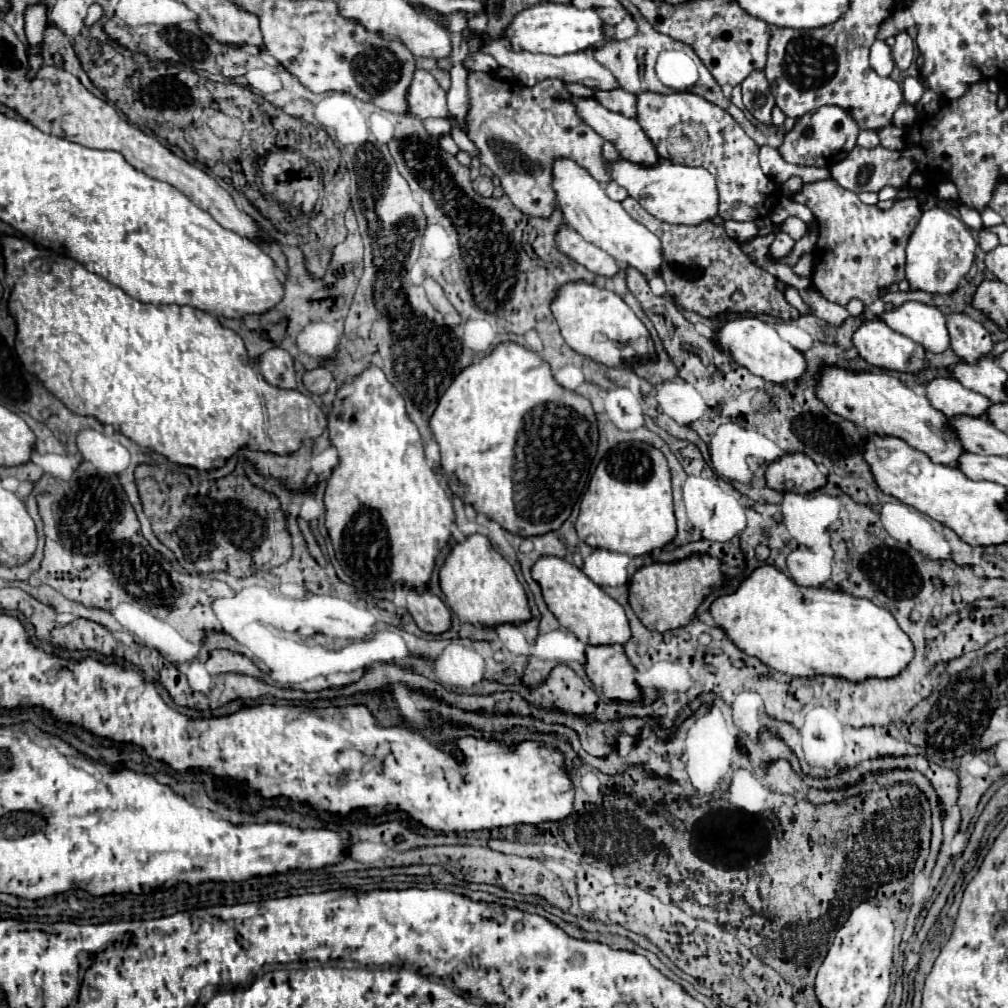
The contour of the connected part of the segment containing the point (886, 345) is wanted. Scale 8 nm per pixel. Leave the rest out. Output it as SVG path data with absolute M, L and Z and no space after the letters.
M871 320L865 322L855 334L853 334L853 344L863 360L867 360L871 366L883 368L883 370L893 370L893 372L907 372L907 374L917 374L927 368L927 358L923 346L913 342L911 338L891 330L883 320Z

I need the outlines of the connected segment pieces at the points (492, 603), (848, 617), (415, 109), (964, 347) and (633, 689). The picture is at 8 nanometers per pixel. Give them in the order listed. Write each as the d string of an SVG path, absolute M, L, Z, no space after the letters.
M481 534L469 536L463 544L457 544L451 550L439 572L439 582L443 594L447 596L447 606L461 622L495 628L501 624L521 624L531 620L525 588L517 580L511 564L495 552L491 542Z
M761 566L741 586L711 604L711 616L729 634L733 644L745 654L759 658L763 664L789 676L837 676L849 682L865 682L867 678L895 678L915 656L911 638L899 628L893 614L871 600L853 598L841 590L803 588L779 572L775 566Z
M415 70L415 78L409 86L407 100L409 100L409 114L425 120L429 116L435 118L447 118L447 92L437 84L437 80L425 72L425 70Z
M947 314L947 328L951 334L951 350L967 364L977 364L979 358L993 350L989 332L965 314Z
M615 644L615 646L587 646L585 670L587 670L587 676L593 682L593 686L601 688L609 700L641 702L643 694L641 694L639 684L635 682L635 666L629 662L623 646L619 646L619 644Z

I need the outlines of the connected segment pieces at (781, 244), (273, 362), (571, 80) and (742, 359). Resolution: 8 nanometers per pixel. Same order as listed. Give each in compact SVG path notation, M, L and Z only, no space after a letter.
M779 232L777 234L777 238L775 238L775 242L771 244L771 254L773 256L785 256L785 254L789 254L789 250L793 248L793 244L795 244L795 240L789 236L789 234L785 234L785 232Z
M271 348L259 356L259 372L263 378L279 388L295 388L293 358L283 348Z
M497 38L497 40L485 40L481 44L481 52L491 54L499 62L499 66L509 68L513 72L513 76L517 80L521 80L523 86L535 86L537 82L543 82L547 78L559 78L559 80L563 80L567 84L583 84L583 86L593 88L593 90L605 90L607 92L607 90L617 90L619 88L617 78L605 66L601 66L595 60L593 50L585 50L585 52L579 52L579 54L565 54L565 56L513 52L507 38Z
M739 316L739 318L729 320L727 326L723 326L717 334L717 346L719 346L719 350L731 354L733 360L737 364L745 366L751 374L761 376L775 384L797 382L807 370L803 352L793 348L789 342L781 340L781 336L771 326L767 326L765 322L761 322L755 316Z

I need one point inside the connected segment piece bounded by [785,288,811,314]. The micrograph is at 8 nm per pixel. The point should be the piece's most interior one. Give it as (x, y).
(792, 296)

